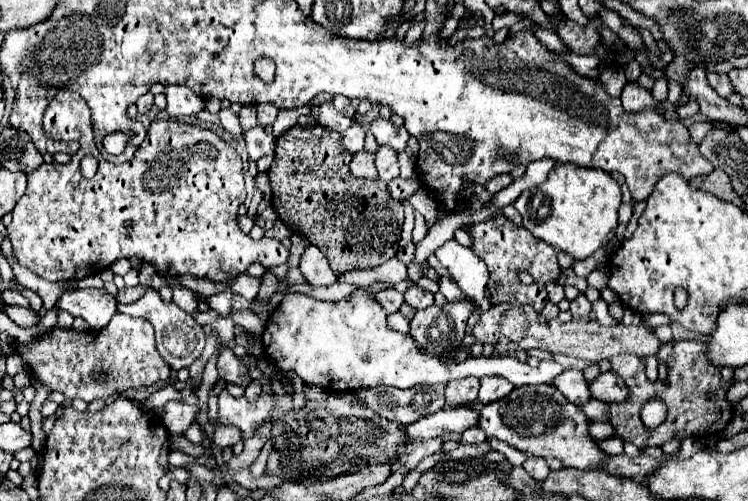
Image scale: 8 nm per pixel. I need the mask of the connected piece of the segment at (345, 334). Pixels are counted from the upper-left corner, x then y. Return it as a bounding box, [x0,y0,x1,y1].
[262,292,564,392]

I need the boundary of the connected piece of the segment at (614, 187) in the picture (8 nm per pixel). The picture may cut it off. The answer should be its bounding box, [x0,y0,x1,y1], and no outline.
[514,164,620,260]

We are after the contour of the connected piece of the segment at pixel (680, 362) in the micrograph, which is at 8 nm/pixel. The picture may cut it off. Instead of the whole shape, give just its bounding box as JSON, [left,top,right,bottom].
[610,342,732,448]

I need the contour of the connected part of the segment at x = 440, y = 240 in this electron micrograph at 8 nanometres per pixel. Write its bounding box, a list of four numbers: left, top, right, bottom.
[414,208,498,264]

